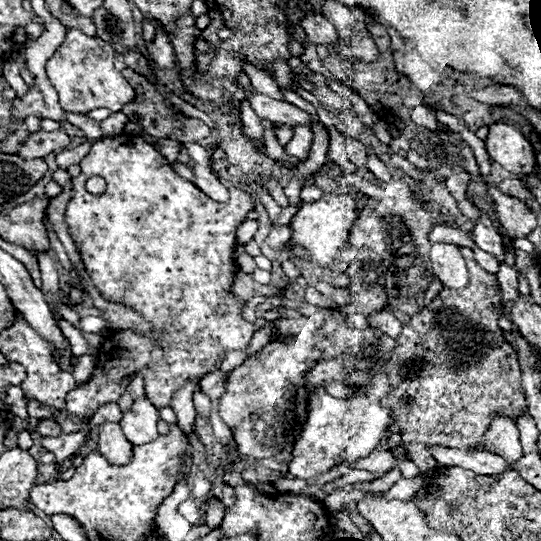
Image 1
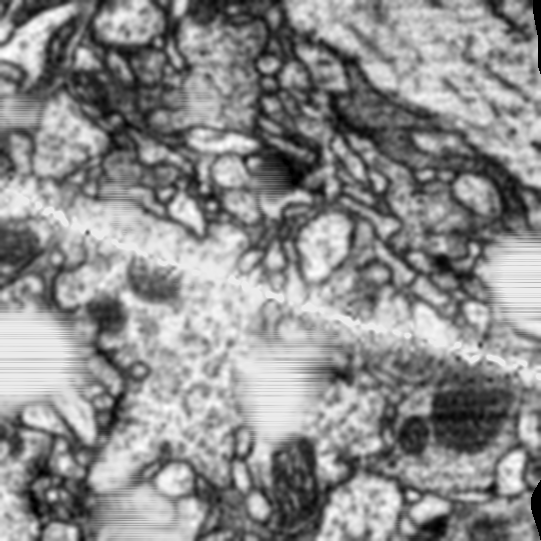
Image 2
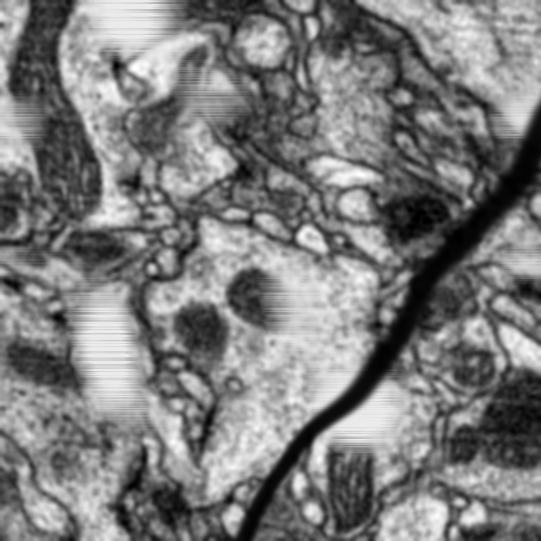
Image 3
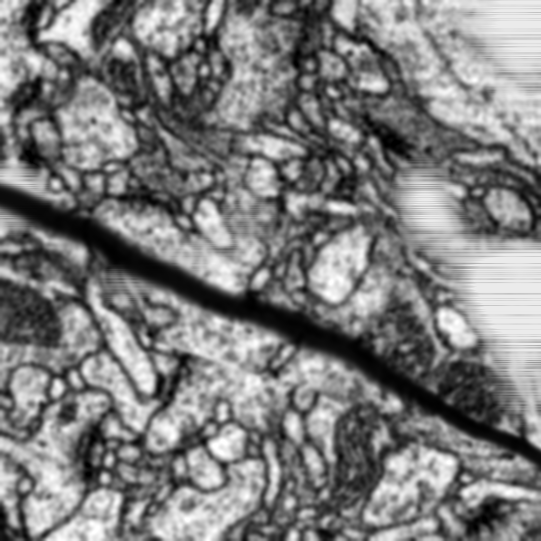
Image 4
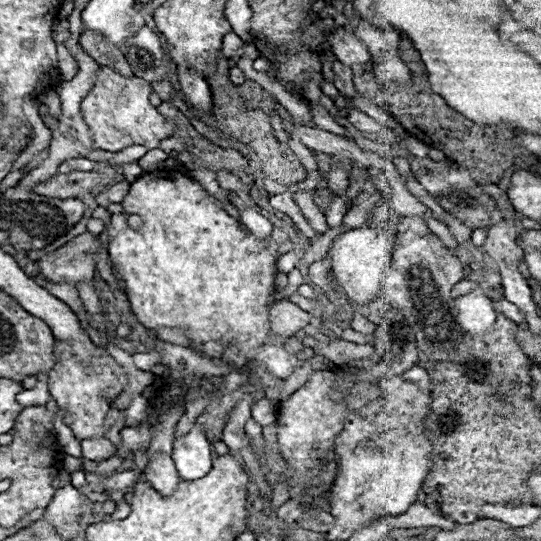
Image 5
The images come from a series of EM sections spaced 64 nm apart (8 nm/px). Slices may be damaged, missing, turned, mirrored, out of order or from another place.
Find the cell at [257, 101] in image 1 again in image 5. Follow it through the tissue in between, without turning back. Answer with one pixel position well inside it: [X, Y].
[344, 148]

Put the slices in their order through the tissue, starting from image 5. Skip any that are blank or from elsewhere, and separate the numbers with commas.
5, 1, 4, 2, 3

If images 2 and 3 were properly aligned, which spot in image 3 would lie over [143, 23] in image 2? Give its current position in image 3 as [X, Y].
[277, 47]

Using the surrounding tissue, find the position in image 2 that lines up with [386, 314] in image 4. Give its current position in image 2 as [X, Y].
[365, 300]

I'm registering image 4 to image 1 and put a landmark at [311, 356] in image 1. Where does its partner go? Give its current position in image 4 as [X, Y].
[342, 377]

